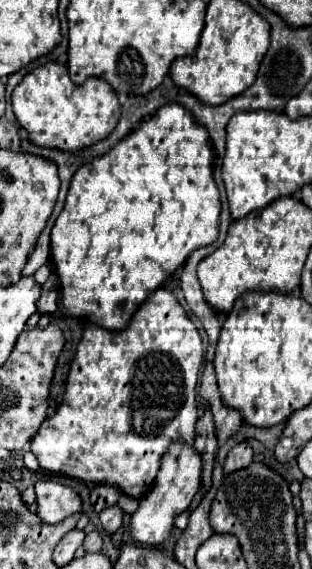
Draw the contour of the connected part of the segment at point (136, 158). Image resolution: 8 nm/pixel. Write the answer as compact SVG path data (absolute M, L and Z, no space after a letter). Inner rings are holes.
M166 103L152 117L148 117L136 131L132 131L130 135L120 139L116 143L116 147L112 147L108 153L92 159L90 163L82 165L76 171L76 175L72 177L64 209L52 227L52 239L50 239L52 263L54 263L60 283L62 283L62 303L66 307L64 313L70 317L88 317L94 323L108 327L108 329L126 327L128 319L134 315L136 307L146 299L146 295L150 295L150 291L160 287L164 283L164 279L178 265L182 265L194 249L216 241L218 227L220 227L220 191L218 191L218 185L214 181L214 171L212 171L212 147L210 147L208 129L204 125L196 123L194 115L190 115L188 109L182 107L180 103Z

